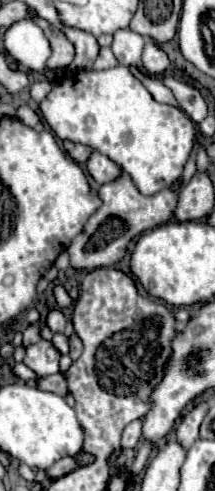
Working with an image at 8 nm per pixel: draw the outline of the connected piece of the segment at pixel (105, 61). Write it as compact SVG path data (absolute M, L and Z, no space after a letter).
M101 47L101 53L95 61L95 69L111 69L111 67L117 67L117 59L113 55L113 51L109 47Z

